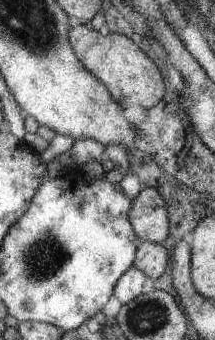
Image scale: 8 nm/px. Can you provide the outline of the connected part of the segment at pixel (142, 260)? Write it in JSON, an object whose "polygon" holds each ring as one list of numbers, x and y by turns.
{"polygon":[[143,241,137,249,134,267,143,271,148,277,158,279,166,273,170,263,170,251,164,245]]}

